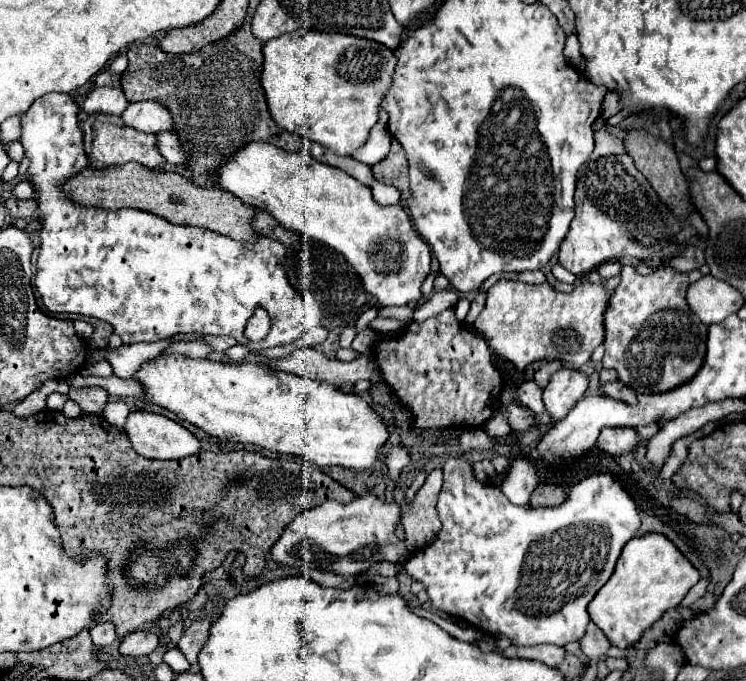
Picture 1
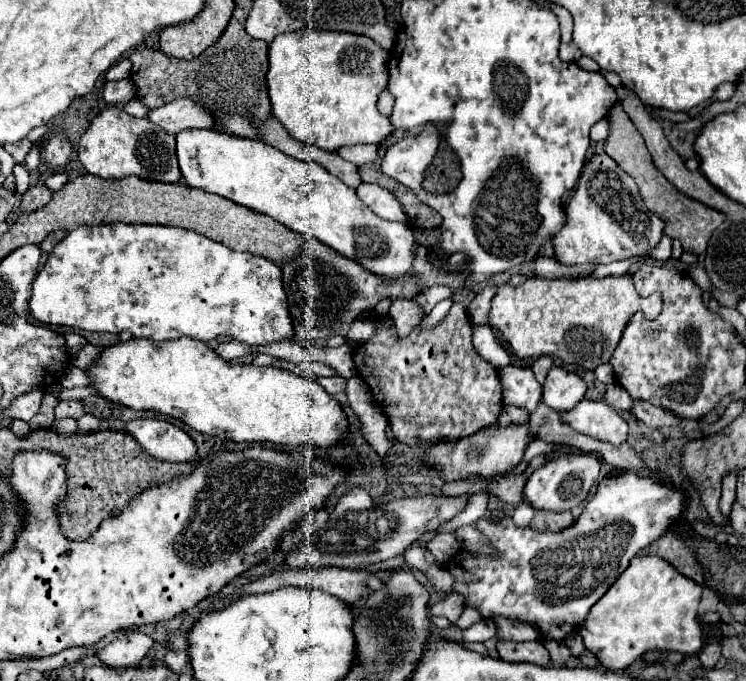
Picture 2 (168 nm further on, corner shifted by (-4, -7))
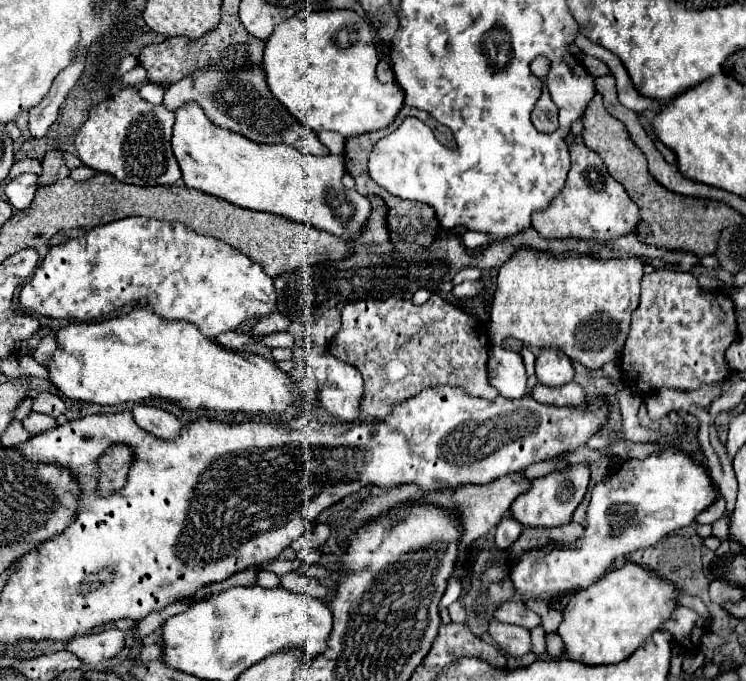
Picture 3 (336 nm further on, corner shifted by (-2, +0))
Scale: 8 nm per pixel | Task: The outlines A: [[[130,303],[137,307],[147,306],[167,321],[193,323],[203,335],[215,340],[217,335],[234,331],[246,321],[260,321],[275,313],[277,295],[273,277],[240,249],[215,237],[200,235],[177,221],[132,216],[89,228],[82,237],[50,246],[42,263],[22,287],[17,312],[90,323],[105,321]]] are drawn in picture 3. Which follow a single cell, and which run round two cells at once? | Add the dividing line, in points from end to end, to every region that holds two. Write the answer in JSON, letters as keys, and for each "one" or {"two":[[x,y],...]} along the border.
{"A":"one"}

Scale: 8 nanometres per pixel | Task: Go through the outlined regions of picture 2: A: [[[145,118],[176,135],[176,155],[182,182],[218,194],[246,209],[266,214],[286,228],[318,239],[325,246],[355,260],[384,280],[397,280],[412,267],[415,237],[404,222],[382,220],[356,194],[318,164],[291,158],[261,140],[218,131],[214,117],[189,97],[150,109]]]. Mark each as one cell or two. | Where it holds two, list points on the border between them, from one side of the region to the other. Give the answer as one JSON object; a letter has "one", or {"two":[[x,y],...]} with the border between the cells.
{"A":{"two":[[215,128],[187,127],[176,135]]}}

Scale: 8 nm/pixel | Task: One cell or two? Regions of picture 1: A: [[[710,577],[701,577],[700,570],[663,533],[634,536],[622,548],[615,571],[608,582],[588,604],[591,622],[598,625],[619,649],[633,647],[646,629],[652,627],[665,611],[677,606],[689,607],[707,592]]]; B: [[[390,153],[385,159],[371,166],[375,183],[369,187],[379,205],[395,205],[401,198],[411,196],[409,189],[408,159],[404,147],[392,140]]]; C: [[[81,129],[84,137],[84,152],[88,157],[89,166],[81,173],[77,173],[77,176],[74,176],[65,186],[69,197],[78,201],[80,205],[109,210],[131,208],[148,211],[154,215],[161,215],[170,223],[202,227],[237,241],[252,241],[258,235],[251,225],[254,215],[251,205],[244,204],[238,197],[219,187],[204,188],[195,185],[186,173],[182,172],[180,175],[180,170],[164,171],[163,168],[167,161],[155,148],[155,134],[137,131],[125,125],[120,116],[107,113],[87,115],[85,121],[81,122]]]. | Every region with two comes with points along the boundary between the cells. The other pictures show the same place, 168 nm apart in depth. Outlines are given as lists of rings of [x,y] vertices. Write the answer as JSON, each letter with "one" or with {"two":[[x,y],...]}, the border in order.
{"A":{"two":[[701,577],[689,589],[679,603],[680,605]]},"B":{"two":[[375,181],[379,180],[386,184],[392,184],[399,190],[401,197]]},"C":{"two":[[89,166],[105,167],[109,164],[134,161],[148,168],[162,170]]}}

